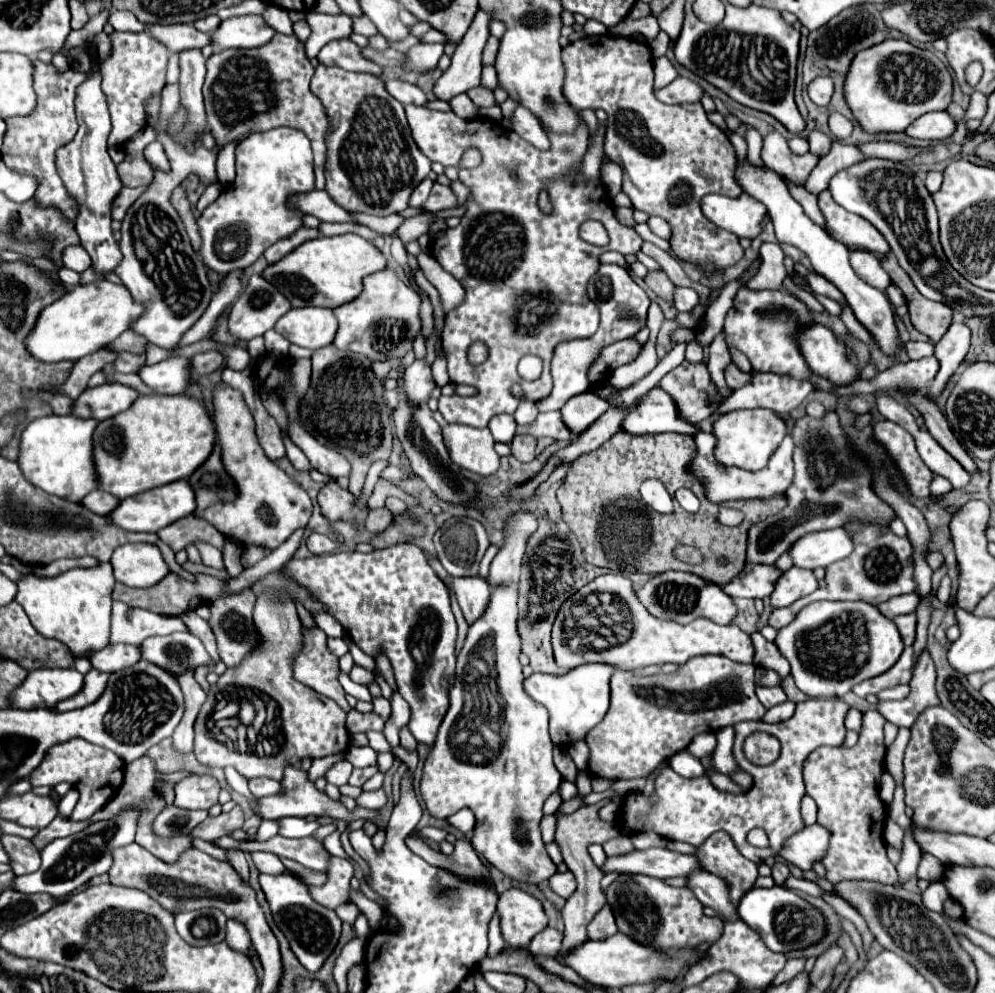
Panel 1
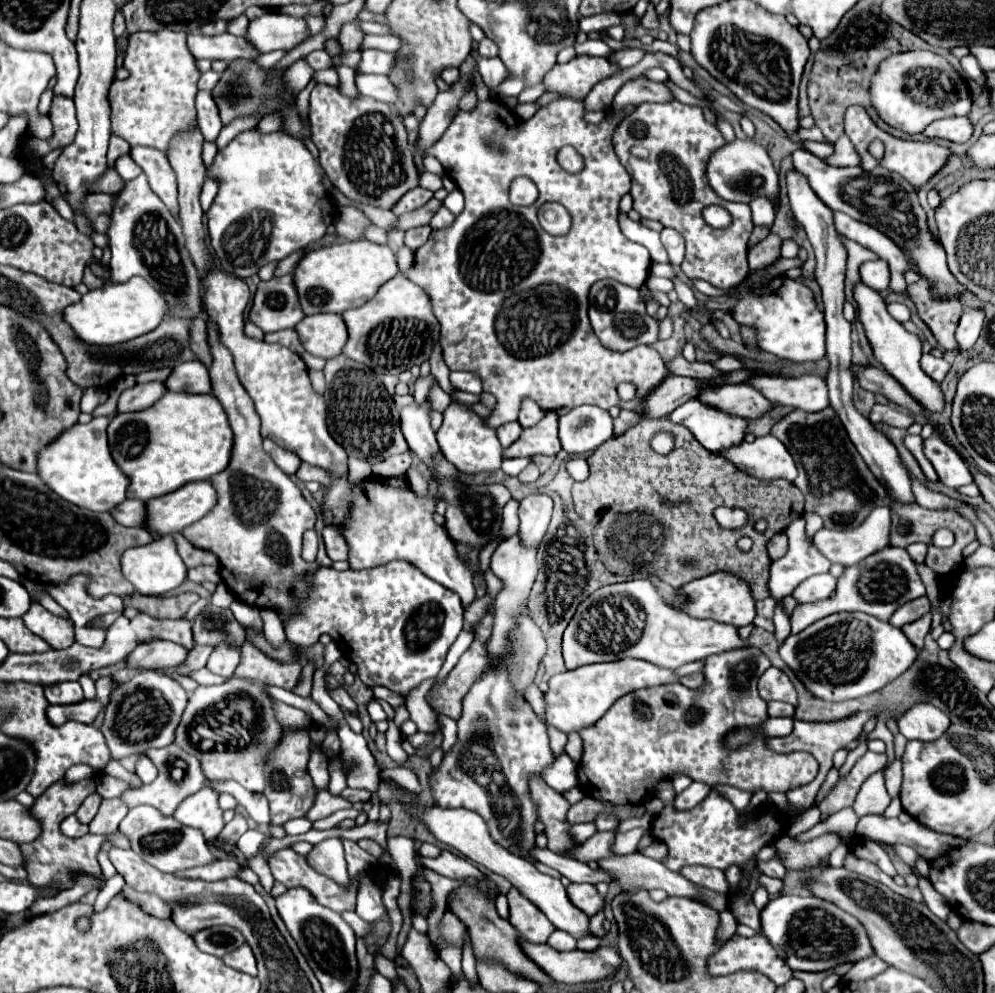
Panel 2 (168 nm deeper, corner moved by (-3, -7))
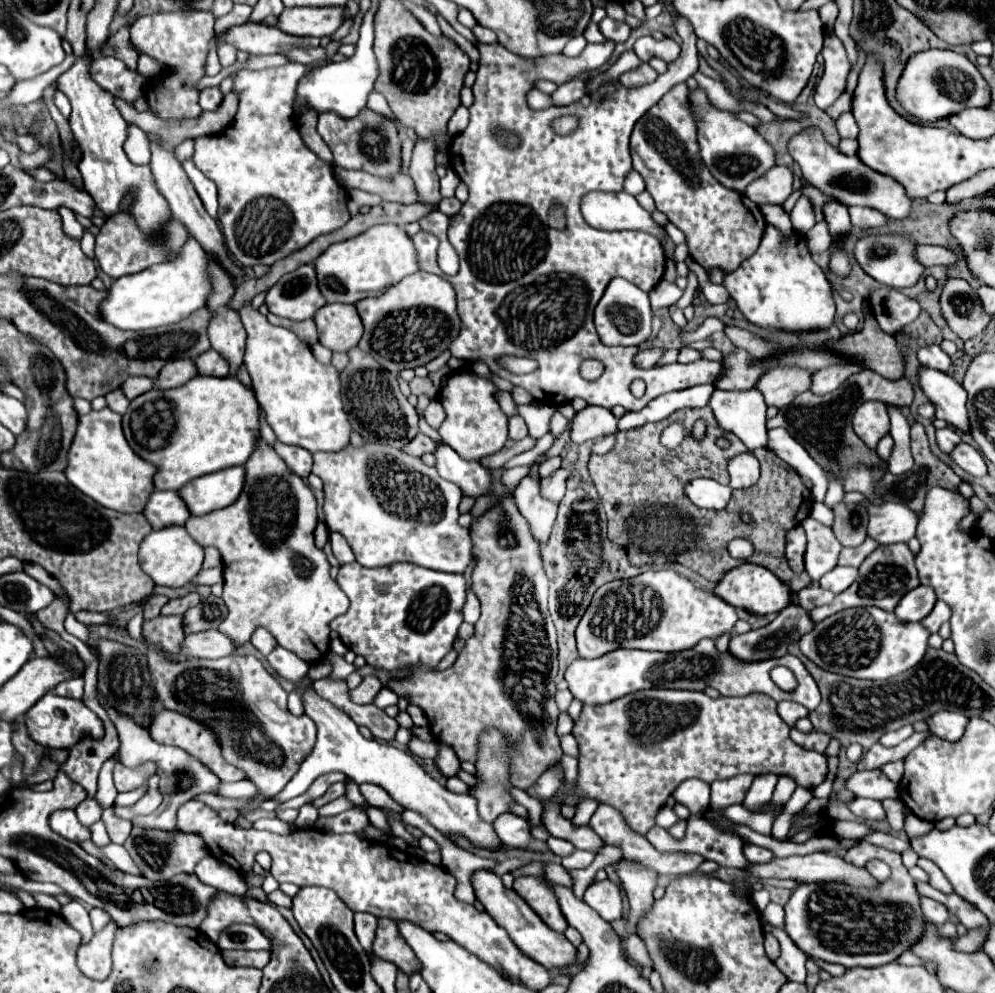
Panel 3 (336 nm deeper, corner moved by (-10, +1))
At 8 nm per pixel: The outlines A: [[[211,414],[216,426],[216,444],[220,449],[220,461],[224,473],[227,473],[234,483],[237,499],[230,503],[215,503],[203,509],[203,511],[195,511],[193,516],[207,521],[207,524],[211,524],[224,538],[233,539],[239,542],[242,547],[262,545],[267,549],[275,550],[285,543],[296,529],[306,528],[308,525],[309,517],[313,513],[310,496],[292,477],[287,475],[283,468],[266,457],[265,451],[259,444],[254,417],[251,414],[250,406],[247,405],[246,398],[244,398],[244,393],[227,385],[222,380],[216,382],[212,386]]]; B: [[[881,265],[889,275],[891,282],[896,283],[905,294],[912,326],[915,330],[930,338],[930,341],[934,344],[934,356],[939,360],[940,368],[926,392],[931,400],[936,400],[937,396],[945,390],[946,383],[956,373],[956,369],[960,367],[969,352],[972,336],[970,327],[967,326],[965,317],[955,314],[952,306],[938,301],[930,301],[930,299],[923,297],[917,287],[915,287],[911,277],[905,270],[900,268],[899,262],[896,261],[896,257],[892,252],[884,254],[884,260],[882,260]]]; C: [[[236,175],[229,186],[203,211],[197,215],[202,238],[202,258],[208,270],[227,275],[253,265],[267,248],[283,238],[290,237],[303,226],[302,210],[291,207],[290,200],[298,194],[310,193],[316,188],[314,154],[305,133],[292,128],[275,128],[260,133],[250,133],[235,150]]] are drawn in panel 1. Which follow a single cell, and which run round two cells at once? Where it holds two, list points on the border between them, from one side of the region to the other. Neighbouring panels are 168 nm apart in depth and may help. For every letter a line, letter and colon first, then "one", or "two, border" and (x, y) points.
A: one
B: two, border (955, 314), (947, 330), (933, 343)
C: one

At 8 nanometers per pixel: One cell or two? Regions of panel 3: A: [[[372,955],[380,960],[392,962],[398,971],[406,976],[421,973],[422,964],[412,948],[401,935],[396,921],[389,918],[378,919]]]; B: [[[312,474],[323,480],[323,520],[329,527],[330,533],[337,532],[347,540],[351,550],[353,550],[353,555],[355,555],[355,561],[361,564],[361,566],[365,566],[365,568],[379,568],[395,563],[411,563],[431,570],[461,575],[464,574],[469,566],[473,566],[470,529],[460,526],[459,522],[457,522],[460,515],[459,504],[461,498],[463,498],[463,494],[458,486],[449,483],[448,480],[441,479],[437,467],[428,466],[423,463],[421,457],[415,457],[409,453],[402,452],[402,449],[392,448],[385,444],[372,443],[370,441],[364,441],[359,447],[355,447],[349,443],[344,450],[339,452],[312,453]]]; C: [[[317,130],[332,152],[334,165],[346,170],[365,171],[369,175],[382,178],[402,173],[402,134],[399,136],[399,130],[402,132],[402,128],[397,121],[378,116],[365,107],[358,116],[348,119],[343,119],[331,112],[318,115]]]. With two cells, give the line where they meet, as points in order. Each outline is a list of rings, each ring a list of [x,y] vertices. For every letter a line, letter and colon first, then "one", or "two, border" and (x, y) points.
A: one
B: one
C: one

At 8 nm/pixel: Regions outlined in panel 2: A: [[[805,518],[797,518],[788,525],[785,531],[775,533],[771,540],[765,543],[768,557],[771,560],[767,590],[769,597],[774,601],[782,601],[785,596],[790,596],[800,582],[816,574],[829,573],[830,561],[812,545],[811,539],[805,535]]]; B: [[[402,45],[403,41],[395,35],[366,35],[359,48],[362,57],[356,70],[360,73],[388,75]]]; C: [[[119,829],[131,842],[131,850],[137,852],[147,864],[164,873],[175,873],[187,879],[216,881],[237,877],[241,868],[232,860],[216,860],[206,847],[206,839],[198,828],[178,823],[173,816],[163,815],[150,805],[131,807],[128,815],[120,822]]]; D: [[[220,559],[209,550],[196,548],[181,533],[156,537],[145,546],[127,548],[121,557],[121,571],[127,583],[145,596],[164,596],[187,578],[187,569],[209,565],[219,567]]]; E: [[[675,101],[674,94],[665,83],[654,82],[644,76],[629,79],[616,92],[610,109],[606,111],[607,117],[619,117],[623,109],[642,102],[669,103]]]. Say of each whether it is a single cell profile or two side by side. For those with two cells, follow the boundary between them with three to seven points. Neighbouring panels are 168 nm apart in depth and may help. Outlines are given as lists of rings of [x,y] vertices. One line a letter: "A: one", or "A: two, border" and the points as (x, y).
A: two, border (785, 530), (788, 540), (786, 553), (778, 559), (771, 561)
B: two, border (361, 51), (368, 47), (373, 47), (392, 51), (395, 54)
C: two, border (215, 859), (202, 865), (187, 867), (174, 872)
D: two, border (173, 535), (172, 538), (177, 554), (187, 568)
E: one

